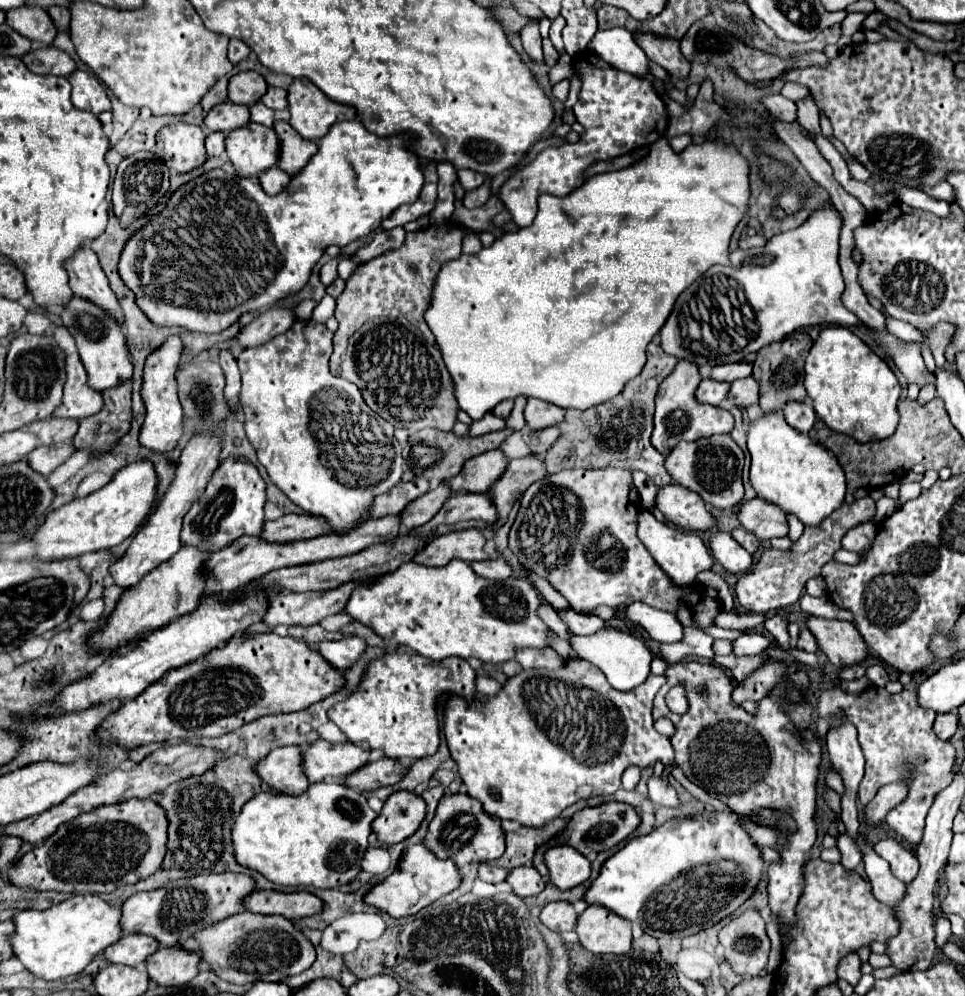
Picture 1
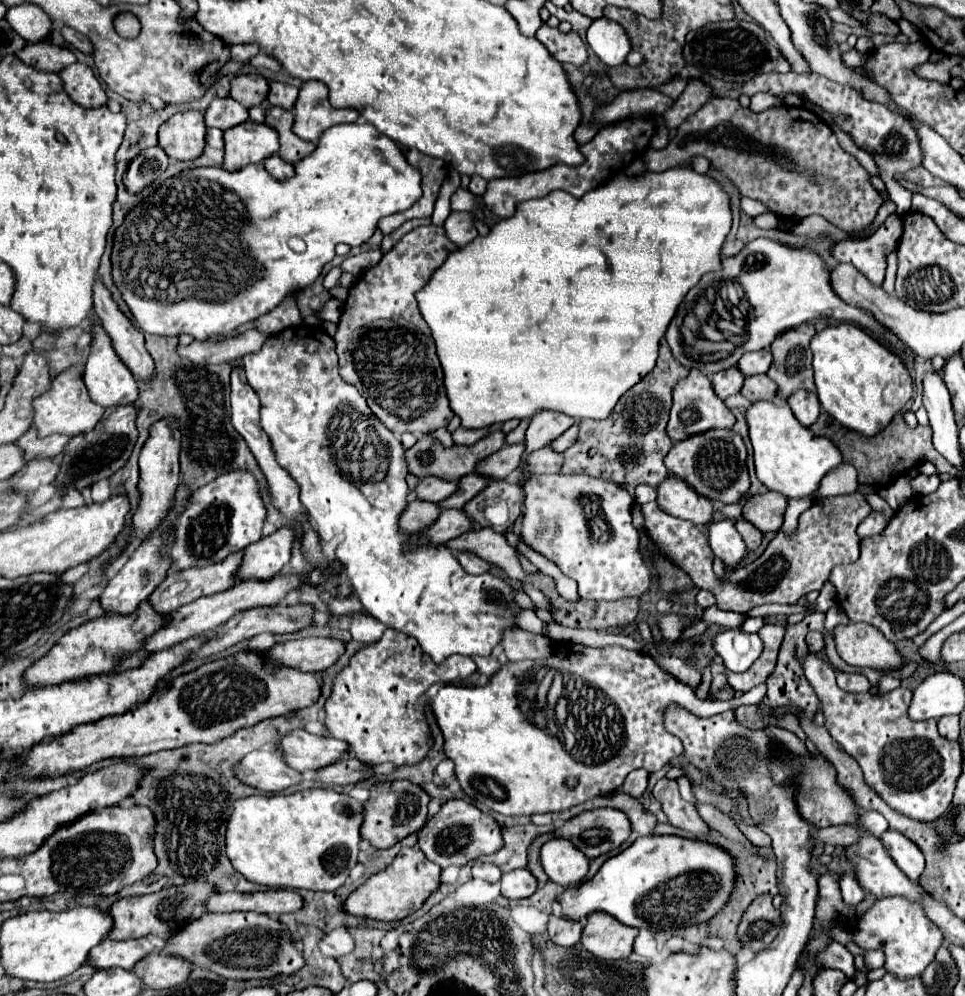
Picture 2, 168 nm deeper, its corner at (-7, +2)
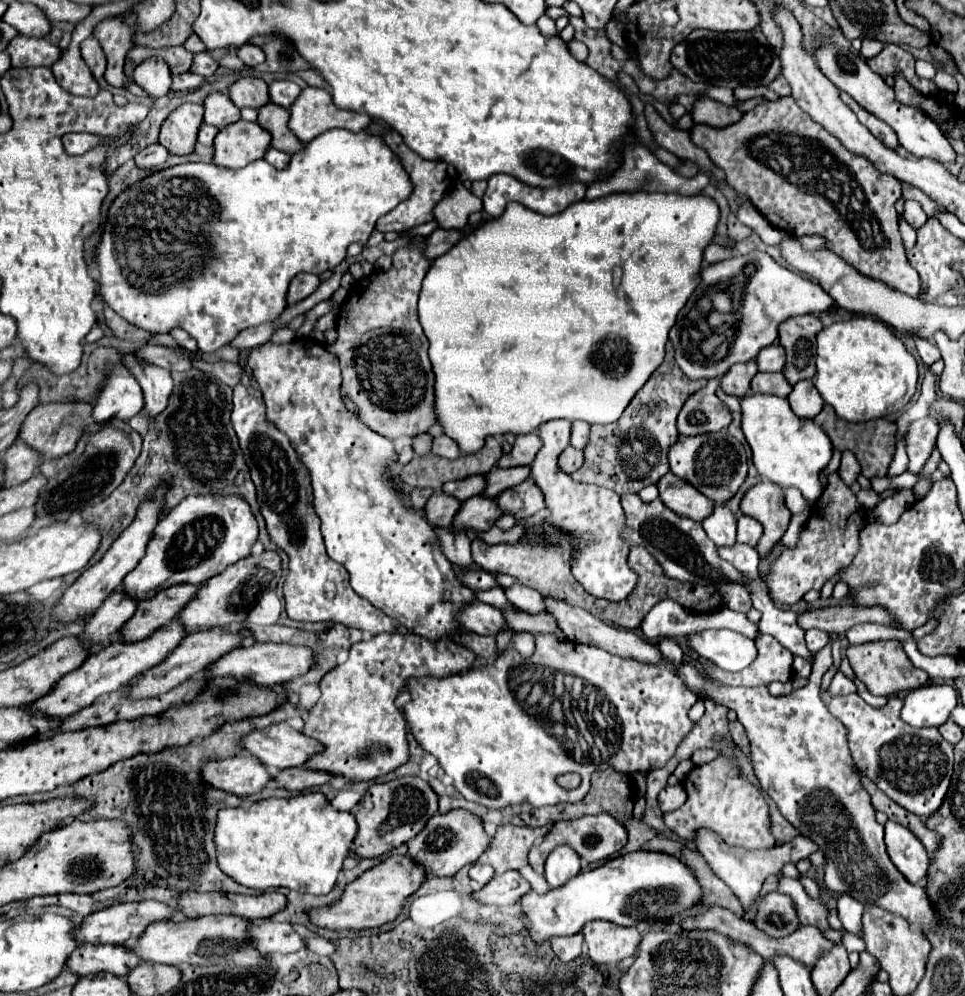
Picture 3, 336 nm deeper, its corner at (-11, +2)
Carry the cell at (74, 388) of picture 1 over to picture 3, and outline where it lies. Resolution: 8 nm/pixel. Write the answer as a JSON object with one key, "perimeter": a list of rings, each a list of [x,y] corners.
{"perimeter":[[[48,403],[48,405],[38,405],[34,411],[26,415],[22,421],[22,429],[18,433],[18,439],[36,449],[42,459],[58,459],[74,451],[84,427],[92,421],[92,405],[86,403]]]}

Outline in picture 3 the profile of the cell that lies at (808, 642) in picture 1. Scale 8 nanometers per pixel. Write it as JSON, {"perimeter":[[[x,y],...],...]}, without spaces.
{"perimeter":[[[808,629],[806,631],[806,647],[812,653],[820,651],[826,643],[828,643],[828,633],[826,631],[820,631],[820,629]]]}

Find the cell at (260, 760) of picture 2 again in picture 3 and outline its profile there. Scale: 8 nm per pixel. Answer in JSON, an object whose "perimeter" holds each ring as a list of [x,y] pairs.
{"perimeter":[[[250,755],[208,761],[198,769],[198,773],[202,773],[202,779],[212,787],[238,797],[262,791],[270,779],[266,767],[256,759],[250,759]]]}

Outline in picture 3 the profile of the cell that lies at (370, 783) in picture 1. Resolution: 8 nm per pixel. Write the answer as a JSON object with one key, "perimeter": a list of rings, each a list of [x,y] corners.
{"perimeter":[[[292,767],[292,769],[282,769],[272,777],[278,787],[288,789],[288,791],[304,791],[316,785],[322,785],[330,779],[334,779],[332,775],[320,773],[320,771],[310,771],[306,767]]]}

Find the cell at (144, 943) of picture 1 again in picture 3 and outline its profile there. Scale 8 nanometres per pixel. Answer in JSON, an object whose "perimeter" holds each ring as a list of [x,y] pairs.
{"perimeter":[[[80,945],[66,959],[66,969],[78,977],[96,975],[96,973],[112,973],[118,977],[126,977],[140,959],[130,955],[130,949],[120,945]]]}

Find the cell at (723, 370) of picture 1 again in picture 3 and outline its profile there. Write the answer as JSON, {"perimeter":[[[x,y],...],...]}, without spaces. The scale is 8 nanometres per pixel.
{"perimeter":[[[772,343],[758,353],[758,369],[760,371],[782,371],[786,363],[786,353],[780,343]]]}

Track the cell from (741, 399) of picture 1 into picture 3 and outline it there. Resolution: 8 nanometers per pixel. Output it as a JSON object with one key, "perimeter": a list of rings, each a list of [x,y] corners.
{"perimeter":[[[758,373],[752,379],[752,391],[788,397],[792,391],[792,385],[786,381],[786,377],[782,373]]]}

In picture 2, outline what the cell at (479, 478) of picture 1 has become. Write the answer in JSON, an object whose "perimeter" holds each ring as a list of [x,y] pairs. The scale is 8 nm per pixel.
{"perimeter":[[[504,445],[500,451],[496,451],[494,455],[482,459],[474,473],[484,475],[488,479],[496,479],[502,481],[506,479],[514,469],[520,467],[522,461],[522,453],[524,453],[524,445]]]}

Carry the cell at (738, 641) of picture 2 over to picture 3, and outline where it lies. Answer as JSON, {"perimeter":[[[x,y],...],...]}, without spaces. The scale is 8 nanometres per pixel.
{"perimeter":[[[706,629],[688,635],[688,647],[724,671],[742,671],[758,655],[754,641],[730,629]]]}

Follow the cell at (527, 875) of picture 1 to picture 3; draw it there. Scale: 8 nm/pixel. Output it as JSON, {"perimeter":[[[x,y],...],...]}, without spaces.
{"perimeter":[[[506,871],[502,875],[492,877],[480,891],[476,891],[472,897],[482,905],[494,905],[504,907],[516,903],[526,891],[530,891],[530,885],[520,877],[518,871]]]}

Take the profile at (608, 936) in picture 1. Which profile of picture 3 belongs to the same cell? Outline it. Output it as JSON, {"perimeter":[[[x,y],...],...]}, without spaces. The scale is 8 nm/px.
{"perimeter":[[[602,921],[586,923],[582,935],[588,945],[588,955],[594,963],[614,965],[626,957],[632,957],[642,939],[636,927],[617,926]]]}

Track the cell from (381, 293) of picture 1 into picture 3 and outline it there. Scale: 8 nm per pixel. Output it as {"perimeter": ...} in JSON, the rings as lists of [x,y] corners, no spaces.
{"perimeter":[[[416,237],[416,243],[408,249],[398,249],[392,255],[392,267],[384,273],[372,273],[354,283],[352,293],[344,301],[340,309],[340,317],[336,323],[338,337],[334,343],[328,343],[326,349],[340,359],[342,367],[342,399],[344,405],[354,411],[364,425],[376,431],[382,437],[398,439],[398,437],[414,437],[424,433],[434,419],[434,373],[428,359],[428,339],[418,323],[416,301],[422,287],[422,279],[430,269],[430,261],[422,255],[424,237]]]}

